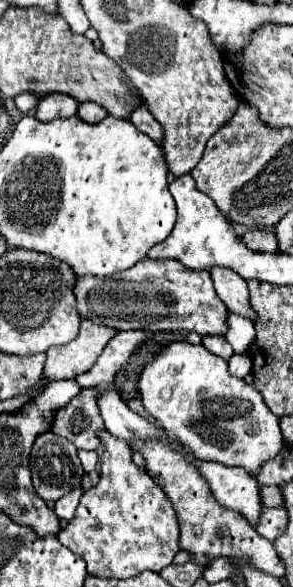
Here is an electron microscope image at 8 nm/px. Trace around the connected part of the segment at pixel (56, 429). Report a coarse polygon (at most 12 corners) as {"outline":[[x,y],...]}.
{"outline":[[92,390],[56,412],[52,432],[96,450],[104,424]]}

